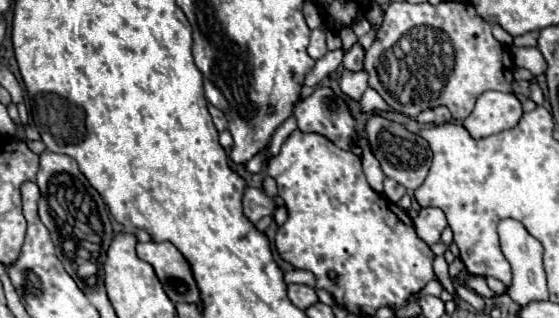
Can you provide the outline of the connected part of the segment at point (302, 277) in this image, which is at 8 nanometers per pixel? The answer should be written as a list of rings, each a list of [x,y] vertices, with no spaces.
[[[293,270],[285,274],[285,282],[287,284],[307,284],[307,286],[315,286],[315,276],[311,272],[305,270]]]

